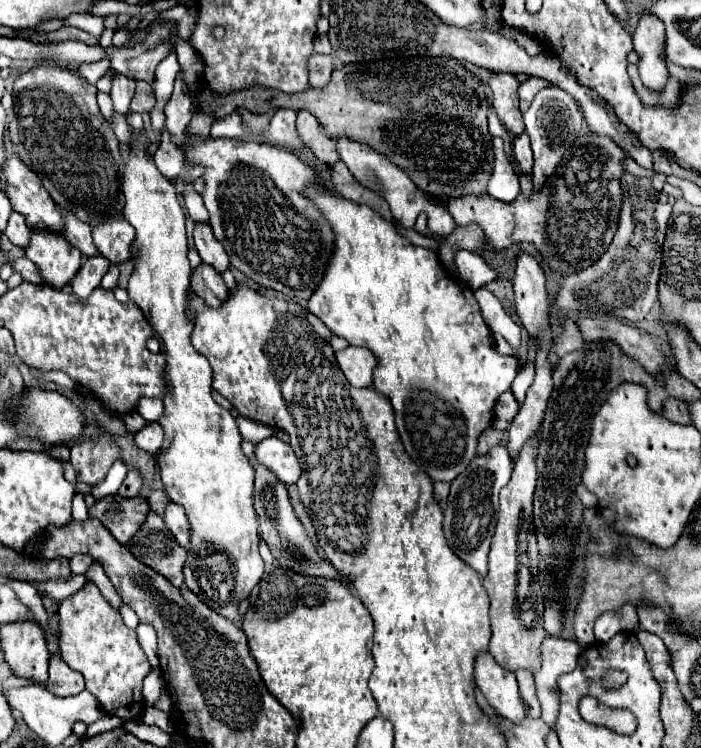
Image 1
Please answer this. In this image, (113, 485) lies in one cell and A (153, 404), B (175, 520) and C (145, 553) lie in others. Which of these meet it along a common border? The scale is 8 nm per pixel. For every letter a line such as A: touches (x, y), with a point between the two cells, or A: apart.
A: apart
B: apart
C: apart

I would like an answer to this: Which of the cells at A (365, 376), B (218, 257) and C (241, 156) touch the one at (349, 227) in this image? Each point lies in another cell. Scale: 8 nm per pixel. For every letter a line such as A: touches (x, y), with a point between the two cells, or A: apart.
A: touches (374, 357)
B: apart
C: touches (333, 234)

